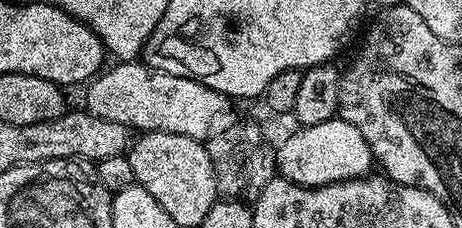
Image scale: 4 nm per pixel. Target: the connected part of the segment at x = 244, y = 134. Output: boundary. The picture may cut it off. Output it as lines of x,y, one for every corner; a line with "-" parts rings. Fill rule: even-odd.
229,125
226,129
220,129
204,142
215,171
218,194
225,199
256,198
265,184
275,176
277,159
274,146
269,146
264,131
257,125

